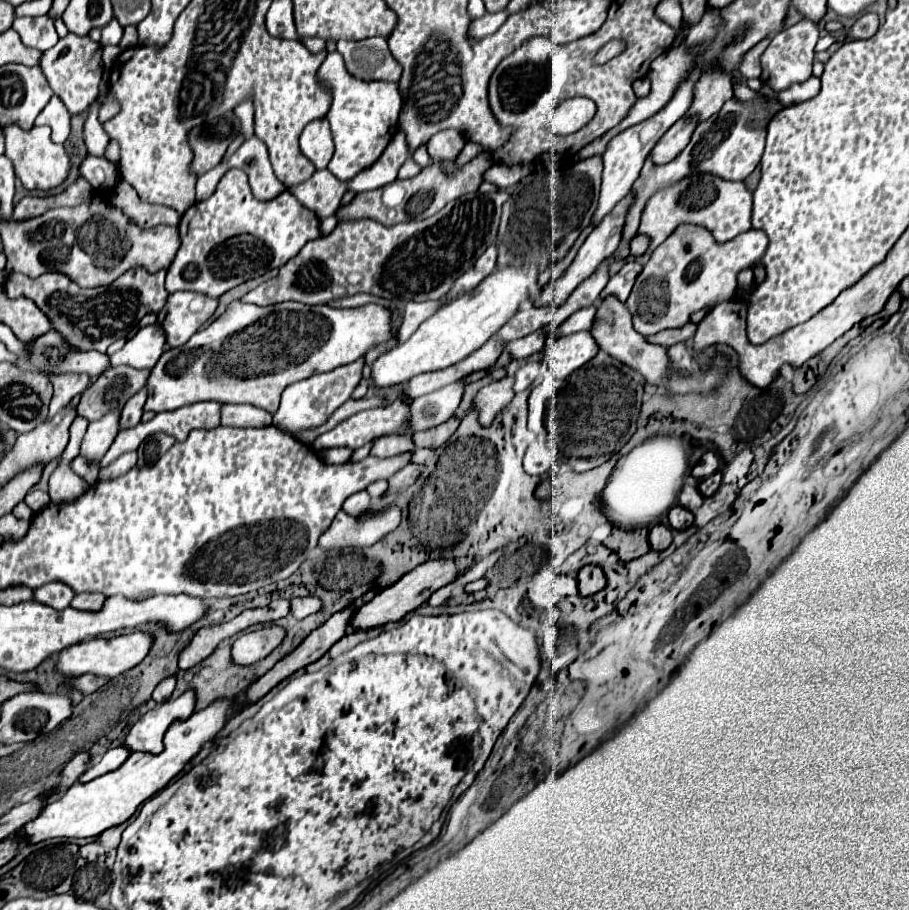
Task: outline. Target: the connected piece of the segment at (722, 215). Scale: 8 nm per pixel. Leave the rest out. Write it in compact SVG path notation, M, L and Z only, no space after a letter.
M696 174L670 186L668 190L656 192L648 200L640 222L640 234L652 238L648 252L652 252L658 244L662 244L672 234L672 230L682 222L706 224L706 228L712 230L718 242L726 242L734 238L738 232L746 232L750 228L750 214L752 214L752 192L744 186L744 182L722 180L712 174Z

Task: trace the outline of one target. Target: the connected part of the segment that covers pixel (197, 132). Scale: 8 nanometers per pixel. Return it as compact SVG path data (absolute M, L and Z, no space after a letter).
M234 112L194 126L188 132L188 142L194 152L192 172L196 176L202 176L212 170L222 160L228 144L234 140L234 136L238 136L238 132L240 122Z

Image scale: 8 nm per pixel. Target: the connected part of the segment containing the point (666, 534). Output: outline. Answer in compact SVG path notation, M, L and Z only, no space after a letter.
M658 522L658 524L652 526L648 540L650 540L650 548L652 550L664 550L672 542L672 532L670 532L668 526L664 526L662 522Z

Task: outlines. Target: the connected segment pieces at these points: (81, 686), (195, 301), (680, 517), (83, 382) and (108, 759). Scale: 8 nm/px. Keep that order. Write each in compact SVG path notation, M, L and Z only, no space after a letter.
M84 674L84 676L78 676L70 682L70 688L78 690L80 694L92 694L94 690L102 688L104 684L108 682L108 678L102 678L102 676L94 676L94 674Z
M174 292L170 294L160 320L164 332L166 332L166 342L170 348L182 346L188 342L192 334L198 332L198 328L214 314L218 306L216 298L206 298L204 294L194 294L194 292Z
M676 504L670 512L668 512L668 520L670 520L670 526L672 528L688 528L692 522L694 522L694 514L690 510L686 510L684 506Z
M62 374L62 378L50 378L54 384L54 396L50 402L50 412L46 416L46 422L54 418L62 408L68 406L68 402L76 396L82 394L82 390L90 384L88 378L78 378L78 374Z
M116 746L116 748L108 750L108 752L100 758L98 764L94 764L90 770L86 770L86 772L80 776L80 782L90 782L90 780L94 780L94 778L98 778L98 776L102 776L102 774L106 774L106 772L112 772L112 770L120 768L120 766L126 762L128 756L130 756L130 750L128 750L126 746Z

